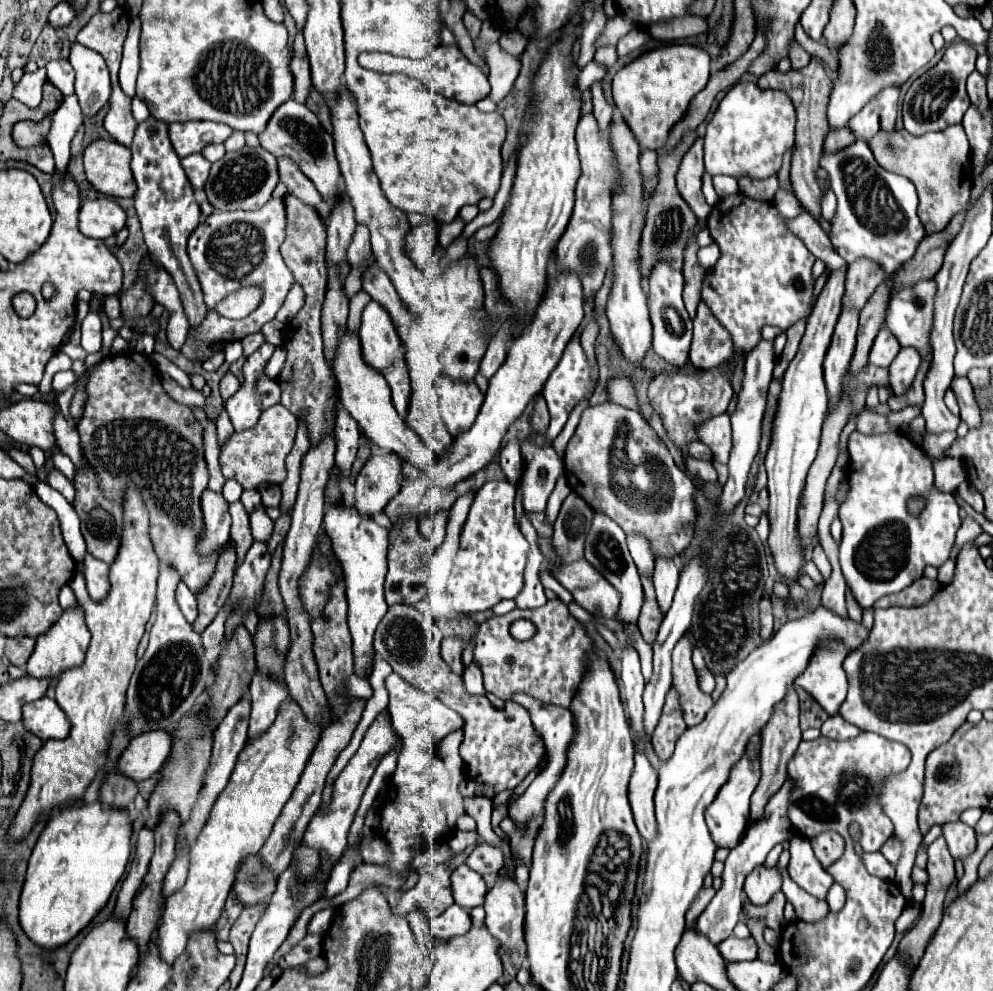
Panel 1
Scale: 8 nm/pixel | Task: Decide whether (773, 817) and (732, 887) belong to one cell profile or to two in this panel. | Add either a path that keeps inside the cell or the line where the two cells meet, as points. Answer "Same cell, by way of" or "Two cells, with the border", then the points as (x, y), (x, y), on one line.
Same cell, by way of (766, 829), (747, 846), (731, 877)

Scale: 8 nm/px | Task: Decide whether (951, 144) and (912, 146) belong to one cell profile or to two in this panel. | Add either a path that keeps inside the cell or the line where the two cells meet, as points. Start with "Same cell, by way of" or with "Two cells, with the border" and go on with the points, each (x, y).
Same cell, by way of (948, 151)

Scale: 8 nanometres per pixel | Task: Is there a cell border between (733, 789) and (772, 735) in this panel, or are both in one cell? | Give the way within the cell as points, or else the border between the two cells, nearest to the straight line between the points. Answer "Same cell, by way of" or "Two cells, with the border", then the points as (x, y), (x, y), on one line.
Two cells, with the border (751, 823), (749, 821), (751, 795), (755, 792), (761, 776), (758, 749), (761, 740), (760, 733)

